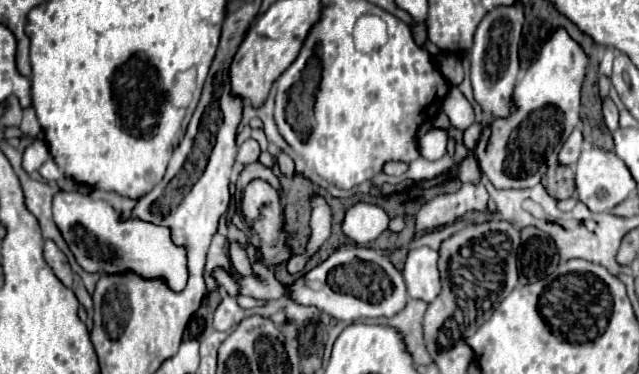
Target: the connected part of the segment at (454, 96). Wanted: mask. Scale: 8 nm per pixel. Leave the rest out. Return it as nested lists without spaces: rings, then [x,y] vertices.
[[[451,87],[451,91],[449,91],[449,95],[445,97],[441,109],[443,109],[445,115],[449,117],[451,127],[455,127],[455,129],[459,129],[459,131],[465,131],[465,129],[467,129],[469,125],[473,125],[473,121],[475,121],[471,103],[465,99],[465,95],[463,95],[457,87]]]

